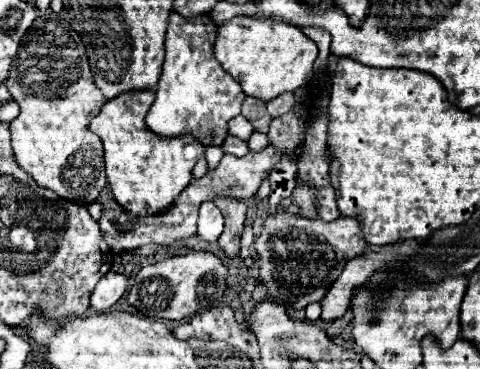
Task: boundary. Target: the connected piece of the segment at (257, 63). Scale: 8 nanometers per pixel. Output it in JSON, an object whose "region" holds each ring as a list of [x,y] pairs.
{"region":[[[236,16],[234,20],[226,20],[218,26],[214,56],[220,66],[242,86],[246,96],[268,102],[282,92],[296,92],[298,88],[304,88],[306,80],[312,78],[318,48],[298,28],[282,20]]]}

